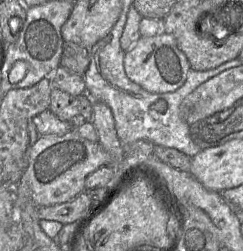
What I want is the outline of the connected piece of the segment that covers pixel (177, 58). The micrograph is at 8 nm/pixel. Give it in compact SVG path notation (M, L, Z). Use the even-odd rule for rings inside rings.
M160 31L152 37L140 37L124 55L124 70L127 77L151 93L167 93L179 89L191 70L186 55L179 49L175 38Z

